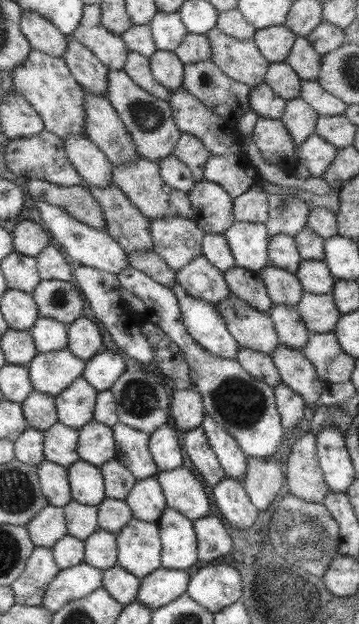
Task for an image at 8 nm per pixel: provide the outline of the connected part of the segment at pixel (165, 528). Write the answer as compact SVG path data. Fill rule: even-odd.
M168 507L158 521L162 534L162 565L186 570L197 565L197 532L194 521Z

